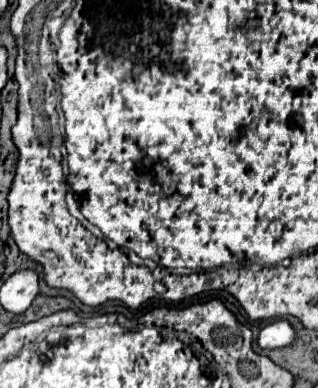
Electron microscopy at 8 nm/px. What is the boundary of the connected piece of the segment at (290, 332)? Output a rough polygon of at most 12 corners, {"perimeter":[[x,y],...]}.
{"perimeter":[[274,321],[258,333],[262,349],[288,347],[296,329],[286,321]]}

